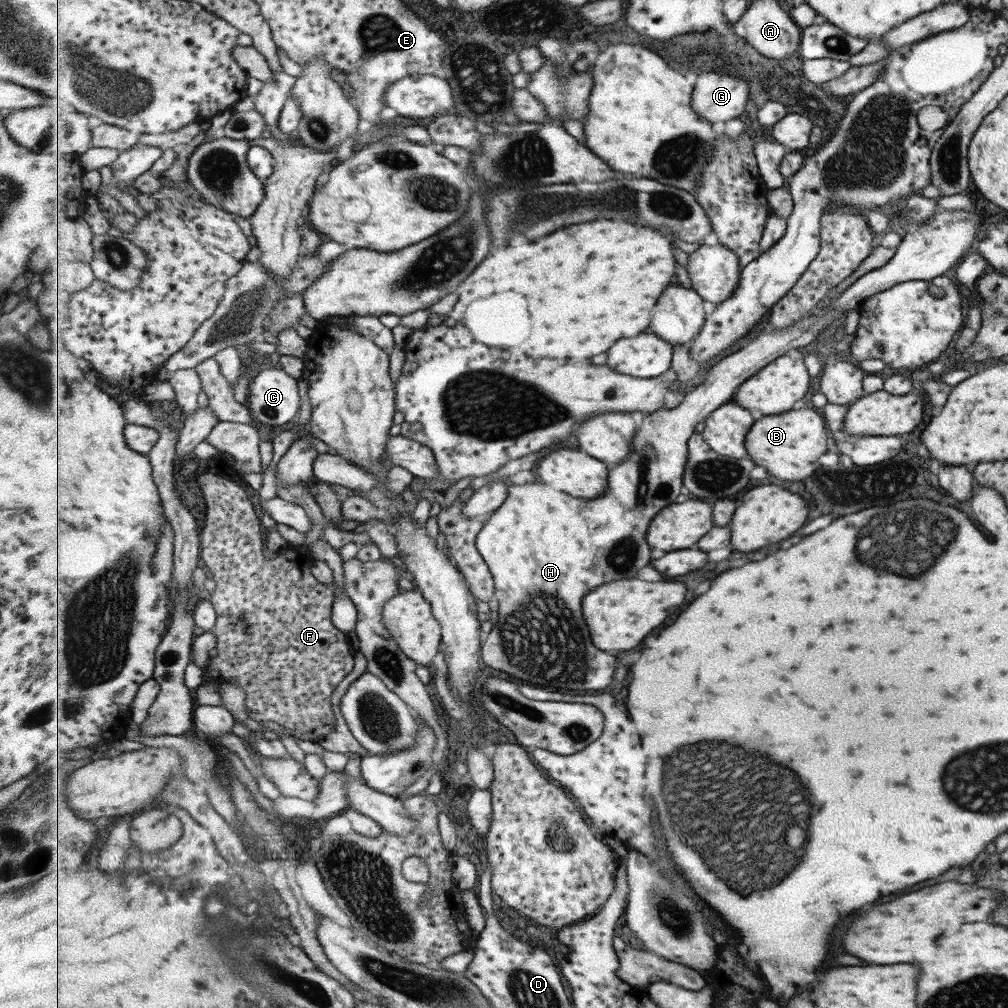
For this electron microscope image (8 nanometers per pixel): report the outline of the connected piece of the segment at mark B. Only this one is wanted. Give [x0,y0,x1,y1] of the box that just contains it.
[746,405,827,480]

